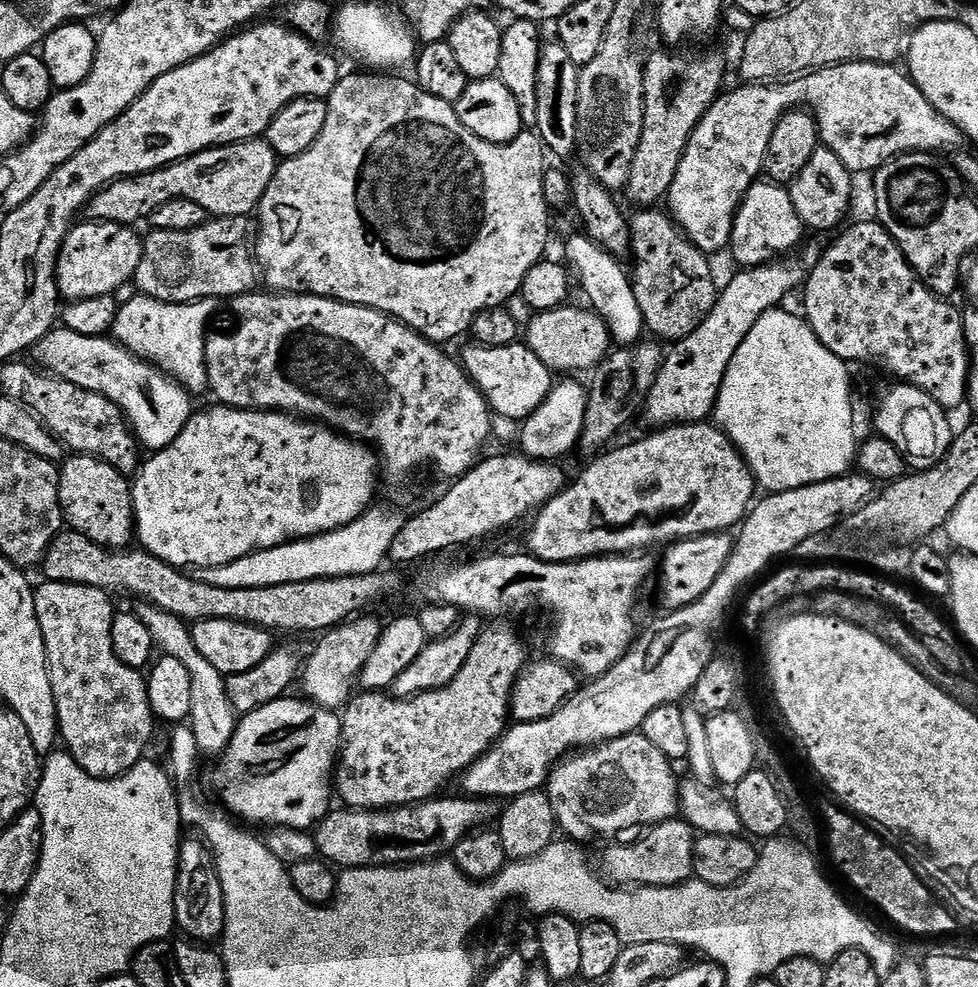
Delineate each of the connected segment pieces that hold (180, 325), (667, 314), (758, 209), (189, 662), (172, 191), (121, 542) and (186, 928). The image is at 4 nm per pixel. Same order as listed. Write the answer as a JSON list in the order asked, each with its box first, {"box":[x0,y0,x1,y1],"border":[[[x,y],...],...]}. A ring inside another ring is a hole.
[{"box":[111,294,217,394],"border":[[[136,294],[117,309],[111,335],[139,360],[153,364],[177,380],[189,394],[208,392],[208,371],[204,341],[209,331],[208,319],[216,312],[217,301],[195,300],[193,304],[167,304],[143,294]]]},{"box":[628,207,718,342],"border":[[[659,207],[646,208],[637,211],[631,217],[628,230],[632,239],[630,260],[636,265],[630,268],[631,284],[634,298],[637,299],[638,308],[644,319],[645,329],[653,332],[661,341],[675,342],[685,340],[710,314],[710,310],[716,304],[718,284],[712,281],[712,268],[708,265],[709,257],[698,251],[687,236],[677,227],[675,219],[667,211],[660,212]]]},{"box":[730,182,805,270],"border":[[[757,182],[742,197],[736,216],[732,219],[730,253],[740,263],[741,269],[751,270],[769,263],[773,257],[780,258],[799,249],[800,239],[804,235],[805,226],[794,210],[788,188],[775,182]]]},{"box":[138,606,238,758],"border":[[[151,606],[141,607],[138,615],[141,622],[147,626],[152,635],[153,641],[157,645],[160,644],[163,655],[178,658],[190,670],[190,714],[188,720],[194,738],[198,738],[198,746],[201,753],[205,757],[213,756],[219,758],[223,756],[224,751],[230,746],[230,738],[234,734],[238,723],[238,713],[230,702],[230,696],[227,693],[226,677],[218,670],[214,670],[214,666],[210,666],[210,662],[206,662],[206,658],[202,658],[198,654],[198,650],[192,641],[192,633],[189,625],[185,621],[179,620],[174,614],[162,612],[159,608]]]},{"box":[86,138,278,225],"border":[[[257,138],[243,140],[241,144],[224,144],[221,148],[208,148],[204,152],[195,152],[177,164],[168,164],[153,172],[141,176],[127,176],[124,180],[116,180],[113,184],[106,184],[104,188],[92,197],[86,209],[89,221],[102,224],[139,225],[139,220],[147,221],[158,210],[158,206],[166,206],[171,200],[189,200],[198,202],[202,210],[206,210],[216,218],[235,218],[238,216],[251,217],[259,209],[262,198],[276,177],[278,157],[276,151],[270,147],[267,139]]]},{"box":[59,454,136,549],"border":[[[91,454],[69,455],[59,465],[59,469],[60,505],[65,521],[72,522],[76,516],[74,528],[91,542],[107,549],[127,549],[131,545],[128,543],[133,543],[136,534],[136,515],[129,477],[113,464],[107,464],[100,457]]]},{"box":[174,839,226,942],"border":[[[185,839],[180,845],[180,863],[176,869],[176,893],[174,894],[176,928],[184,931],[181,933],[187,939],[197,942],[216,942],[223,937],[226,926],[222,882],[211,848],[203,839],[195,839]]]}]

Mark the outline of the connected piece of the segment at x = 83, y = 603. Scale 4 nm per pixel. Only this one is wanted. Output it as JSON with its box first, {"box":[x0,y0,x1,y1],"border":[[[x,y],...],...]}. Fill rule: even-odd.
{"box":[35,582,154,780],"border":[[[44,582],[41,588],[35,589],[36,593],[36,617],[40,623],[40,629],[44,635],[44,645],[46,646],[46,654],[48,655],[48,673],[50,674],[50,686],[54,690],[54,702],[56,703],[56,722],[58,725],[58,736],[61,741],[64,740],[68,755],[75,758],[78,766],[82,766],[82,770],[86,770],[86,774],[90,774],[99,780],[112,780],[116,776],[126,774],[135,764],[145,759],[148,743],[152,740],[152,724],[154,725],[154,717],[152,715],[152,707],[148,701],[148,681],[143,671],[126,666],[118,658],[118,654],[114,654],[112,649],[112,618],[114,615],[114,607],[112,608],[113,597],[102,589],[96,589],[94,586],[76,585],[76,584],[56,584]]]}

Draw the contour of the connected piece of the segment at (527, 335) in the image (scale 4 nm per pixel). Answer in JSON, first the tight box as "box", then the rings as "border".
{"box":[524,304,612,374],"border":[[[567,304],[552,311],[535,313],[529,324],[525,325],[524,342],[554,374],[570,374],[572,370],[591,371],[604,360],[611,349],[612,339],[606,324],[594,310],[584,308]]]}

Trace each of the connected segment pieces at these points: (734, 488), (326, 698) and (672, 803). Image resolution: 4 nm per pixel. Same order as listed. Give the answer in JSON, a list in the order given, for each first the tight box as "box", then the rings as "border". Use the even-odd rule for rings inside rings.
[{"box":[527,422,758,564],"border":[[[712,422],[664,426],[653,432],[653,436],[637,444],[613,447],[597,455],[593,459],[596,461],[573,484],[571,481],[539,509],[531,521],[527,551],[547,564],[568,564],[589,556],[636,554],[655,544],[668,546],[694,536],[735,529],[753,507],[752,495],[758,492],[758,485],[728,436]]]},{"box":[303,618,382,710],"border":[[[364,618],[353,619],[351,622],[339,628],[329,628],[327,632],[323,633],[323,635],[317,639],[320,641],[317,642],[316,649],[312,652],[312,657],[309,658],[308,662],[306,660],[306,663],[303,665],[303,695],[311,700],[312,703],[317,704],[320,708],[340,710],[347,705],[348,701],[352,699],[354,693],[357,691],[361,670],[366,666],[370,654],[374,654],[374,646],[378,646],[382,624],[379,624],[376,620],[360,619]]]},{"box":[546,732,680,842],"border":[[[631,732],[608,744],[599,745],[595,750],[583,753],[581,760],[565,758],[552,769],[546,791],[548,801],[556,815],[557,825],[564,828],[569,837],[577,842],[585,842],[591,836],[616,836],[619,832],[628,832],[631,828],[640,830],[661,824],[663,820],[673,819],[680,806],[680,784],[672,773],[673,761],[662,754],[639,732]]]}]

